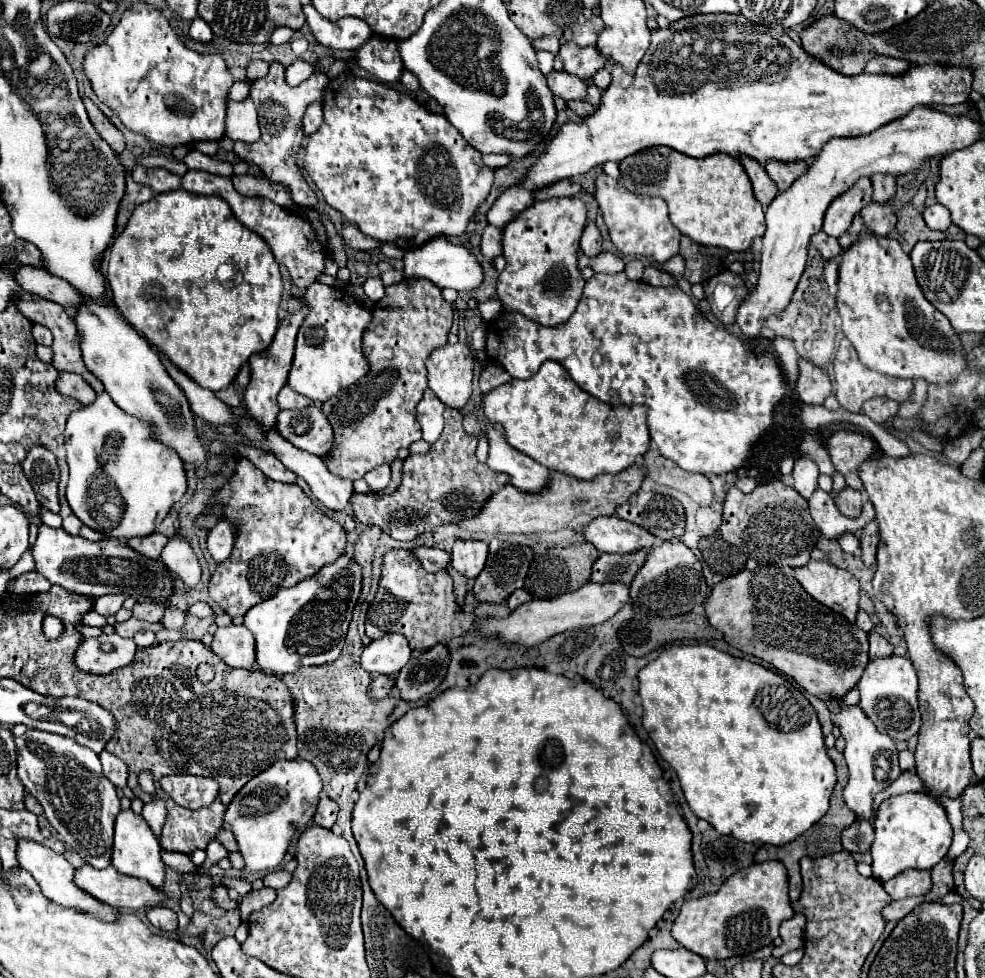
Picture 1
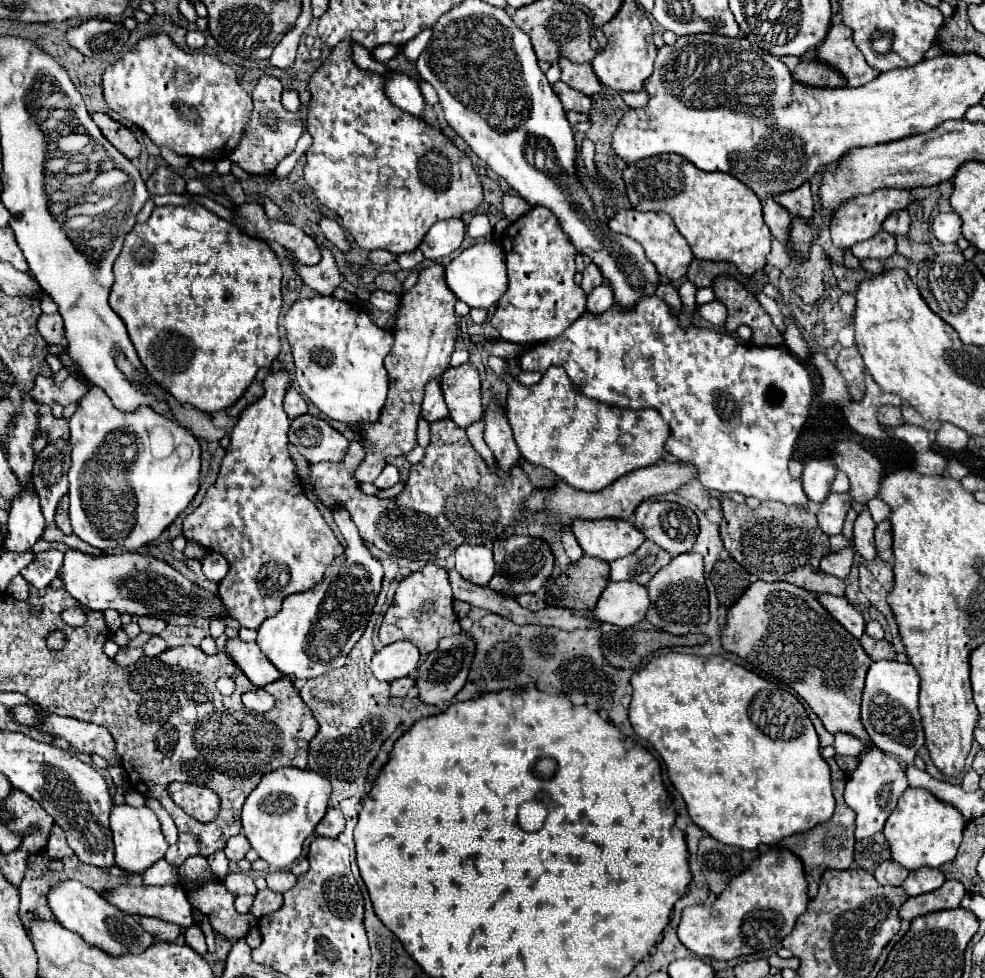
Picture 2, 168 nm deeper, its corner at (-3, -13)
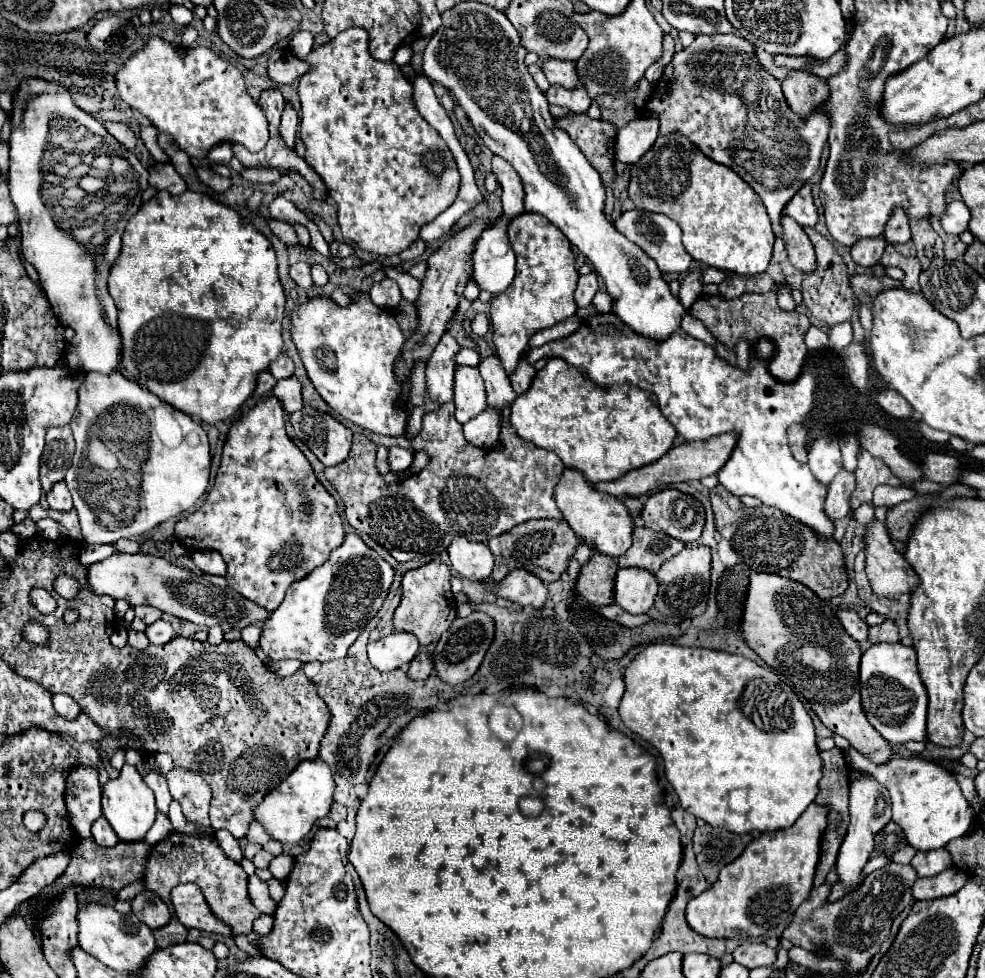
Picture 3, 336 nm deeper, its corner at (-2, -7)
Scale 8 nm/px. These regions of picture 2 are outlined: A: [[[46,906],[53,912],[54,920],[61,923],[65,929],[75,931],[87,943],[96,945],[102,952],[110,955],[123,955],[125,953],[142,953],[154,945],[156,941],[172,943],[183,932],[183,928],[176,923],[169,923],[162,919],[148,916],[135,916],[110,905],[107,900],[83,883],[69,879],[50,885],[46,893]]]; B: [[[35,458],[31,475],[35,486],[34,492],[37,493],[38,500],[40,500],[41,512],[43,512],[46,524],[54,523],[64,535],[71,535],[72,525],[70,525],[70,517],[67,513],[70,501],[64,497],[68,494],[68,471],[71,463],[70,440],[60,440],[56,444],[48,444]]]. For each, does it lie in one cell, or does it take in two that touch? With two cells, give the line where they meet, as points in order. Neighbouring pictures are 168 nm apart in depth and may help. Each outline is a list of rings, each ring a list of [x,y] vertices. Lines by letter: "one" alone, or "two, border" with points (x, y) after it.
A: two, border (139, 917), (139, 923), (157, 940)
B: two, border (63, 497), (56, 506), (54, 523)

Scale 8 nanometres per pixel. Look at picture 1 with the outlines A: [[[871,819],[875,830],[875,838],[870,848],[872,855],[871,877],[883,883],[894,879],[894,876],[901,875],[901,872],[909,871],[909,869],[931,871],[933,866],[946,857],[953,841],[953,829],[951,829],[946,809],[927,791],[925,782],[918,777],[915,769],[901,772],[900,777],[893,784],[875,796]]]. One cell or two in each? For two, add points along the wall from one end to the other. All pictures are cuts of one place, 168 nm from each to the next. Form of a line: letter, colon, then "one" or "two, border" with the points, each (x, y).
A: two, border (926, 791), (906, 791), (891, 795), (879, 804), (872, 820)

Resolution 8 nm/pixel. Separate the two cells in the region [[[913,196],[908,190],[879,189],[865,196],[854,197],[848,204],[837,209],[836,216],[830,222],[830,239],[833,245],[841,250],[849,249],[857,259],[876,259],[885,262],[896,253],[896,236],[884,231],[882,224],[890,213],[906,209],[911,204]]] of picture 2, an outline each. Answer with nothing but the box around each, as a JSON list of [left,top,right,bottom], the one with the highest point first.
[[830,189,913,250],[850,228,896,262]]

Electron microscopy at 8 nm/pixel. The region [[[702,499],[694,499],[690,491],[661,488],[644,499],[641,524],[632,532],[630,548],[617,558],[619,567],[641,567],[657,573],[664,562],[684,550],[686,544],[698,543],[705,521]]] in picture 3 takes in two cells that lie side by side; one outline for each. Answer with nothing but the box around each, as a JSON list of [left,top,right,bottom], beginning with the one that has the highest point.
[[641,488,705,543],[617,524,687,573]]

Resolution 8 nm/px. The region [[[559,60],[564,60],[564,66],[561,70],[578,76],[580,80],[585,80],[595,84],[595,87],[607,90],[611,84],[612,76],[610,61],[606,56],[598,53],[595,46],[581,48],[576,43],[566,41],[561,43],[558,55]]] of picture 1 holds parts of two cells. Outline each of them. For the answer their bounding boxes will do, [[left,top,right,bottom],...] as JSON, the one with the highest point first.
[[558,41,610,82],[591,66,612,91]]

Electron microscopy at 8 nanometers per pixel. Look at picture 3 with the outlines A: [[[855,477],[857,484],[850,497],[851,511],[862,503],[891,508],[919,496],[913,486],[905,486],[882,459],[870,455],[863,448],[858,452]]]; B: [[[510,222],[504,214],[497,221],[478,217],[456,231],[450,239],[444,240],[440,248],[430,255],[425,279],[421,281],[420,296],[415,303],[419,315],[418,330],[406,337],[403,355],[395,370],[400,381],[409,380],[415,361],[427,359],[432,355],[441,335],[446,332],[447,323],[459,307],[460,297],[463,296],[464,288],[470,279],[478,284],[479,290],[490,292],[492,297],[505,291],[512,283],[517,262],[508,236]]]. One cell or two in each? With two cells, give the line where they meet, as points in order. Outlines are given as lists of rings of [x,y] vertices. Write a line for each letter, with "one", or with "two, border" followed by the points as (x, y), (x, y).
A: two, border (903, 485), (880, 484), (872, 493), (873, 503)
B: two, border (496, 221), (475, 242), (475, 249), (472, 253), (471, 278)

